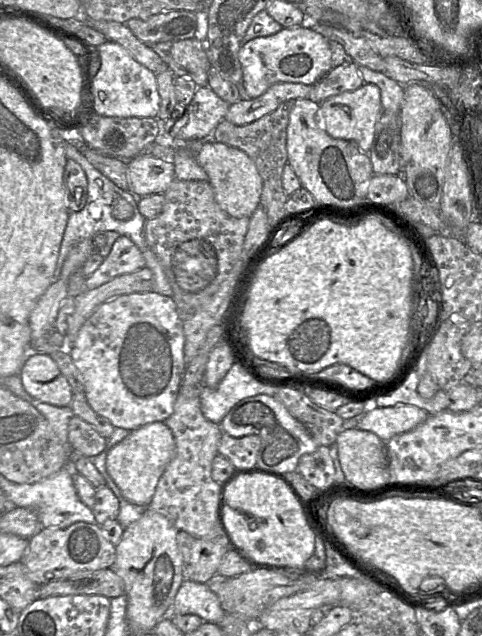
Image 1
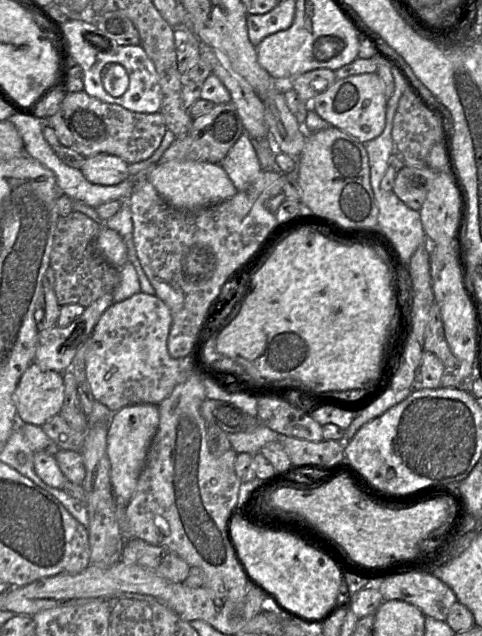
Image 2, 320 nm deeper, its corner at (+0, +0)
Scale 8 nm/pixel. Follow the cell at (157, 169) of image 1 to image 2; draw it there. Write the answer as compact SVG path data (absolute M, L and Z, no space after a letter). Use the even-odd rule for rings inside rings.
M99 153L86 157L80 170L91 183L116 185L131 178L128 167L129 164L118 156Z

